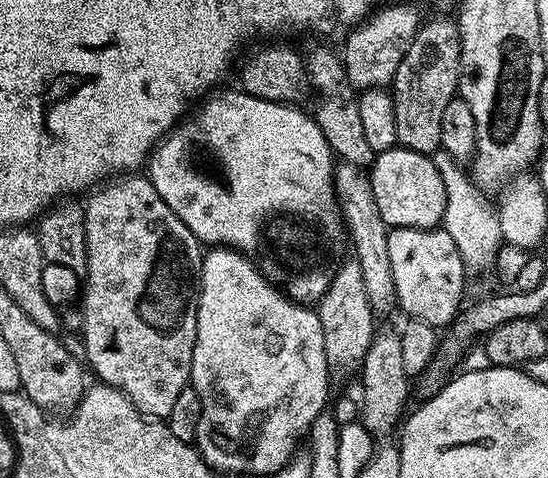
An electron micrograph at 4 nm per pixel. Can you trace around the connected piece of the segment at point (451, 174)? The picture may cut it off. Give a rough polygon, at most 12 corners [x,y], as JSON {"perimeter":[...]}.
{"perimeter":[[437,149],[442,229],[464,269],[490,269],[501,245],[496,207]]}

